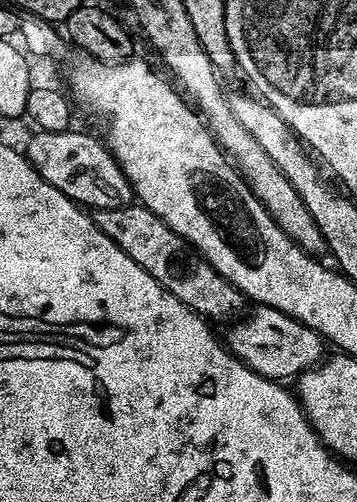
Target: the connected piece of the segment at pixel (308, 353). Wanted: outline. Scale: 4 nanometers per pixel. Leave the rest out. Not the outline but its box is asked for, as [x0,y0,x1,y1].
[222,305,326,380]

